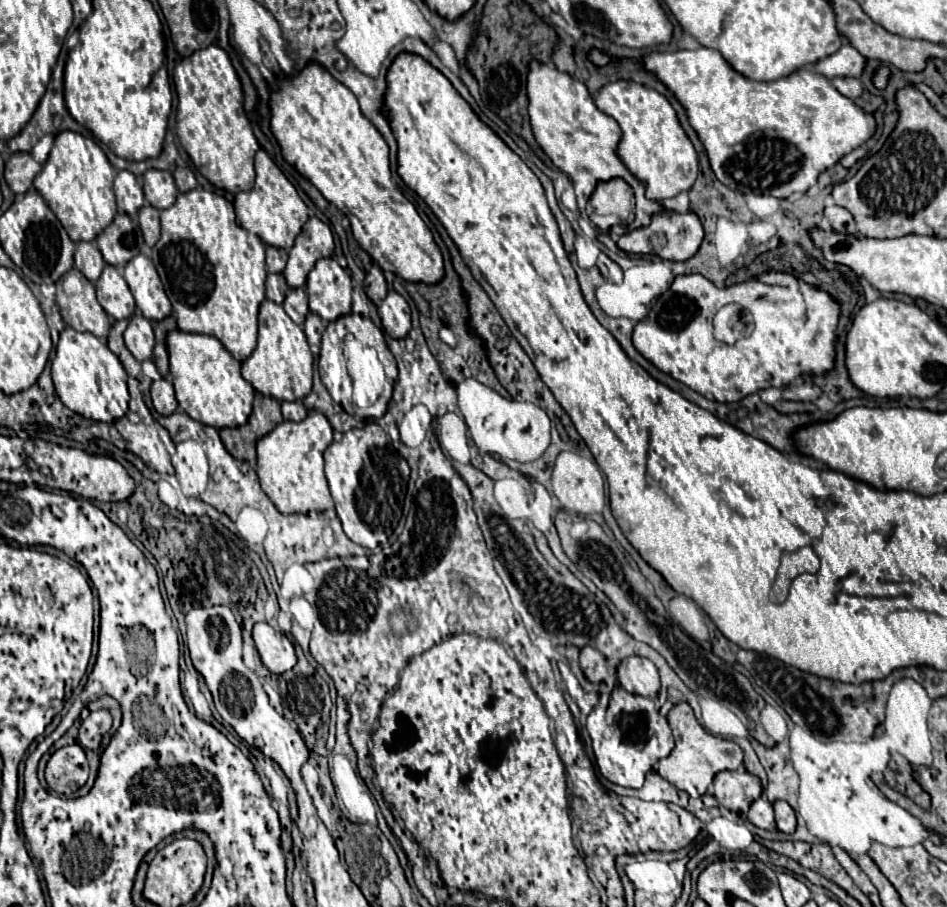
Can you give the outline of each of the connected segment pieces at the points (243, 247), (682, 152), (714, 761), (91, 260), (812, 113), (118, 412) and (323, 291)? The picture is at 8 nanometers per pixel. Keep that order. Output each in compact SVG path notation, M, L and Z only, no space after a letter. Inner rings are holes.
M192 189L190 193L180 193L176 203L160 213L160 225L162 225L162 237L152 247L152 261L164 283L166 295L174 307L180 331L212 335L226 347L226 351L234 359L238 361L248 359L256 349L258 307L266 297L264 295L266 245L258 235L242 229L236 223L234 207L230 201L204 189Z
M614 81L600 89L596 107L614 117L622 129L622 141L618 155L630 169L630 173L644 181L646 197L662 201L688 191L698 175L698 155L692 141L684 133L674 107L658 91L634 81ZM656 161L656 163L650 163Z
M686 701L676 703L670 709L666 719L668 719L668 725L672 729L676 745L666 759L658 761L658 775L664 777L670 785L686 791L690 797L700 797L706 793L706 789L710 787L710 783L718 771L726 771L726 769L732 771L732 769L738 769L742 765L742 749L734 741L710 735L696 721L694 711Z
M80 241L76 245L76 253L74 253L74 267L78 271L82 271L82 275L88 279L88 281L96 281L104 269L104 259L96 247L96 243L90 243L90 241Z
M700 47L696 51L684 49L674 53L650 53L644 57L644 65L648 71L656 73L658 79L684 105L688 121L704 143L718 181L730 189L754 191L786 199L792 193L806 193L816 185L816 181L820 188L825 188L837 183L834 179L838 179L836 174L834 178L830 174L830 167L834 167L852 149L864 145L876 131L874 115L866 113L852 99L838 93L834 85L812 67L802 67L788 77L762 83L734 71L720 51L708 47Z
M66 327L60 333L56 357L52 361L52 379L60 401L86 419L114 423L128 411L130 395L126 387L126 371L118 357L106 349L106 343L92 333L78 333L72 327Z
M332 257L316 261L314 269L308 275L306 291L310 297L310 311L322 317L324 321L336 321L338 317L348 315L352 311L352 279L348 271L344 271Z

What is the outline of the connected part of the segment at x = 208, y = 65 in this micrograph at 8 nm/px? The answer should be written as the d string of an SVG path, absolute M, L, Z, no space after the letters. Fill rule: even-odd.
M208 45L192 53L176 65L172 81L178 95L176 133L196 169L218 189L250 191L254 187L254 155L260 145L242 111L242 87L226 51Z

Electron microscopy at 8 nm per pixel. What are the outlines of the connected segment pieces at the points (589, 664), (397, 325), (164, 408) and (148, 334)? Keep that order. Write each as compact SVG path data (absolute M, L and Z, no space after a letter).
M594 647L582 649L582 653L580 653L580 667L582 667L586 679L592 681L592 683L604 681L606 673L608 673L604 655L598 649L594 649Z
M390 291L382 305L378 307L378 315L382 319L384 331L392 339L404 339L410 331L410 307L402 295Z
M168 379L154 381L152 387L150 387L150 393L152 393L154 409L160 415L172 415L178 409L178 401L174 397L174 387L172 387L172 383Z
M138 311L128 321L128 329L124 331L124 343L136 361L142 363L142 361L152 359L152 351L154 351L152 323L144 319Z

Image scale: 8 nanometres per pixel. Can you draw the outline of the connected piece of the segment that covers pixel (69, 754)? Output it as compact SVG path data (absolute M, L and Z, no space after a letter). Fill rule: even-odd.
M74 743L58 749L50 761L46 763L44 771L46 783L60 795L76 793L88 779L88 761L84 749Z

